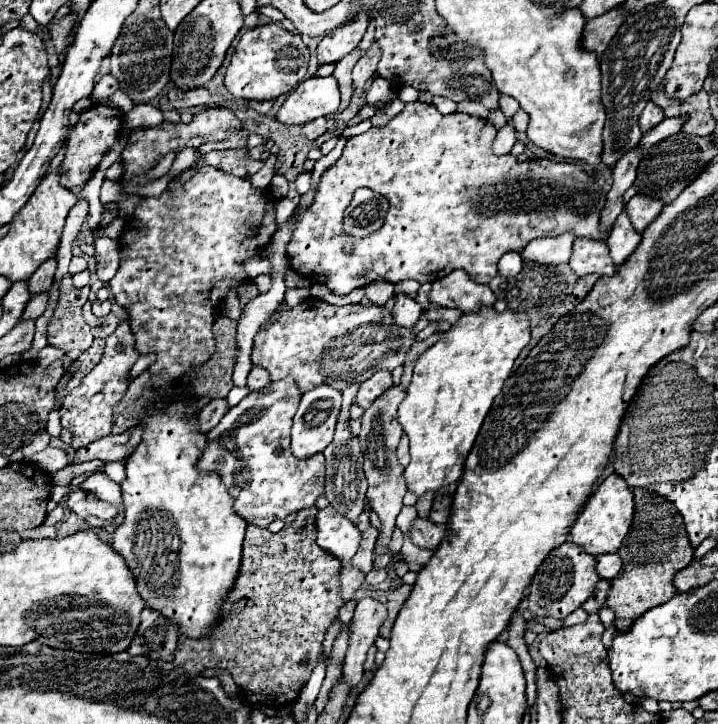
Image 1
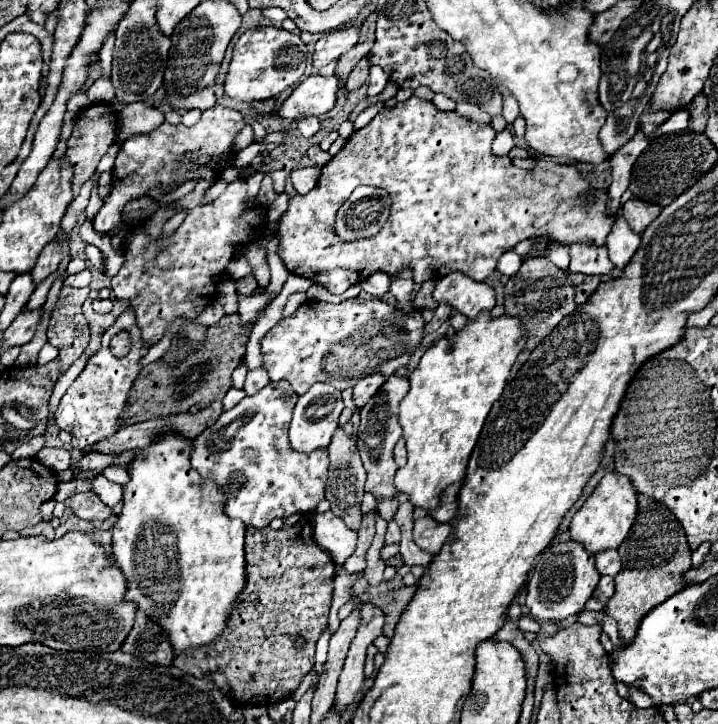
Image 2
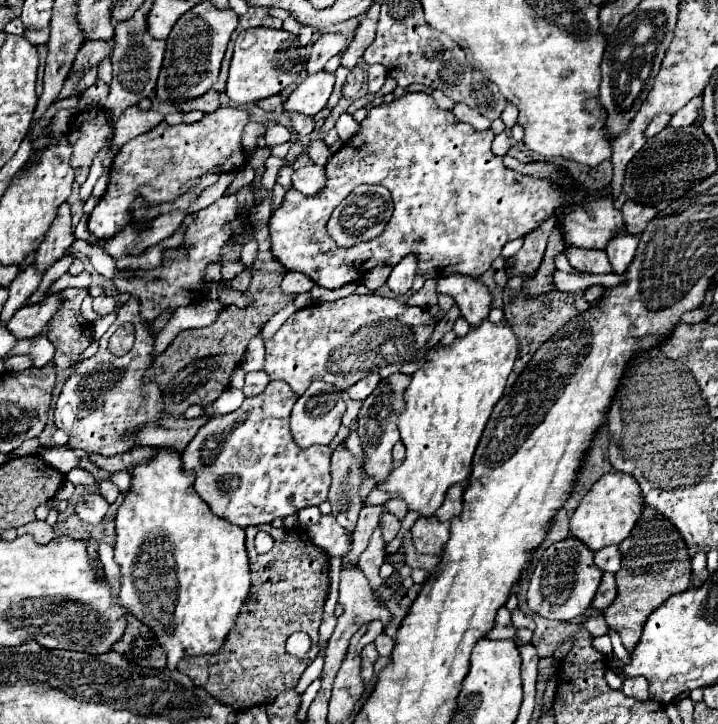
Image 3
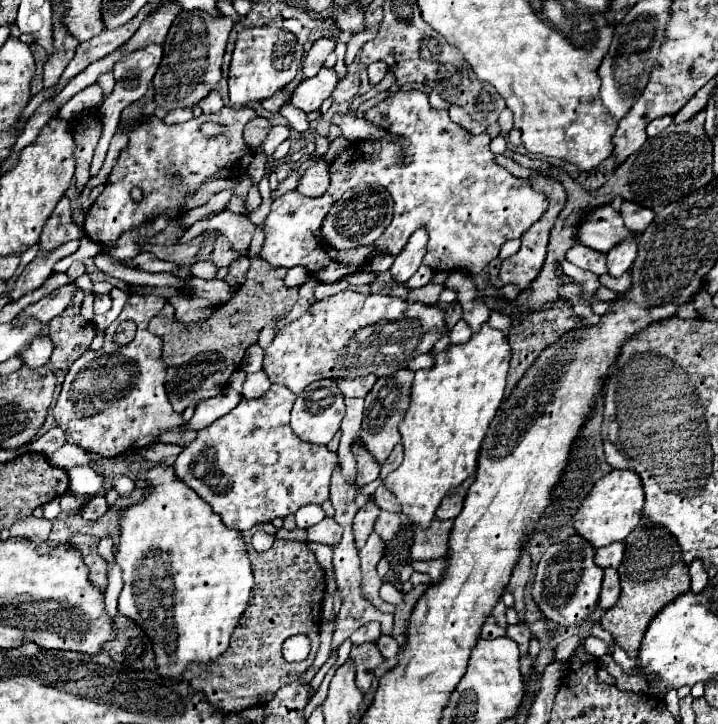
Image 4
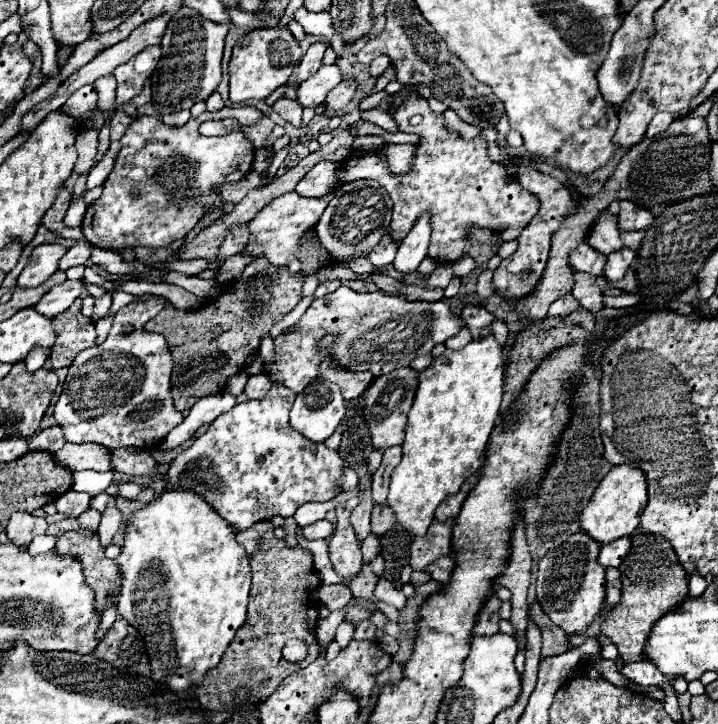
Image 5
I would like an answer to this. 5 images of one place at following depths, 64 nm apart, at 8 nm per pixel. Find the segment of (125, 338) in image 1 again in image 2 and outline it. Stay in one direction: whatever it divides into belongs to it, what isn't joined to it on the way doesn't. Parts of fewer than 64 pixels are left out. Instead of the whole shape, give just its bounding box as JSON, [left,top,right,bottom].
[56,308,148,450]

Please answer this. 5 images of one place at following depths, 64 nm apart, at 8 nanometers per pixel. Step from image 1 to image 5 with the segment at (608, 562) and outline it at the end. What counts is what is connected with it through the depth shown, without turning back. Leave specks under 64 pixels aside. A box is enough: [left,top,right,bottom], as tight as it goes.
[598,536,632,568]

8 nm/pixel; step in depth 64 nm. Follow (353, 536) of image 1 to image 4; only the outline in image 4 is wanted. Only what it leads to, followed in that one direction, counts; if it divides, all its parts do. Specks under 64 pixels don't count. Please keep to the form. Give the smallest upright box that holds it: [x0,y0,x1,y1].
[306,518,340,544]

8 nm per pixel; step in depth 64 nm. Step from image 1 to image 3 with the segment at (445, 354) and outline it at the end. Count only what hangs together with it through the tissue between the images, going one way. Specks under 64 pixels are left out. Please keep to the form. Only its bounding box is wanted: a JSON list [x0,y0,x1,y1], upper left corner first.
[374,320,518,518]

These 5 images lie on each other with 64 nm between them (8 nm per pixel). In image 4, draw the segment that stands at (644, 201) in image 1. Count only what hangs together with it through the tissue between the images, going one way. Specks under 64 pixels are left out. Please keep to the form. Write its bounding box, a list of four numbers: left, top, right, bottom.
[620,202,654,234]

